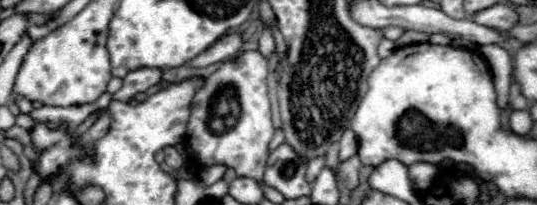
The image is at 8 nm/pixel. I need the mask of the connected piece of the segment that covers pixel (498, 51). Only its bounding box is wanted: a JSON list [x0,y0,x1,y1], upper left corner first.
[481,45,511,109]

